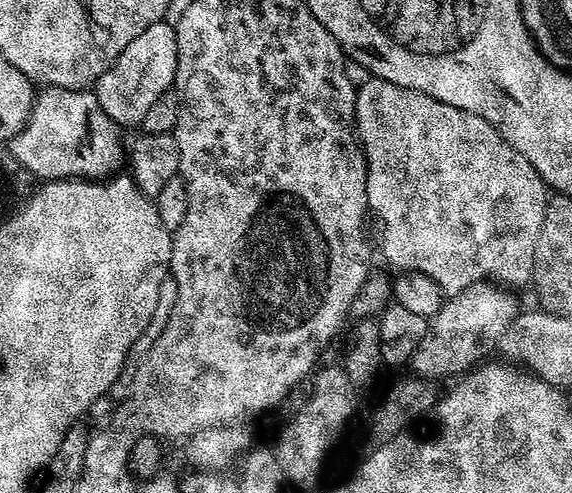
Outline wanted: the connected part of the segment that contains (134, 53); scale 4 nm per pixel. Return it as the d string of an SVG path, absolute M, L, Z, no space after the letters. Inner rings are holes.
M165 21L150 25L139 37L134 37L126 49L102 73L102 77L94 85L94 94L98 105L102 105L102 113L110 117L121 128L136 127L146 117L146 109L158 101L167 91L173 90L176 82L176 66L178 65L178 41L176 29Z

